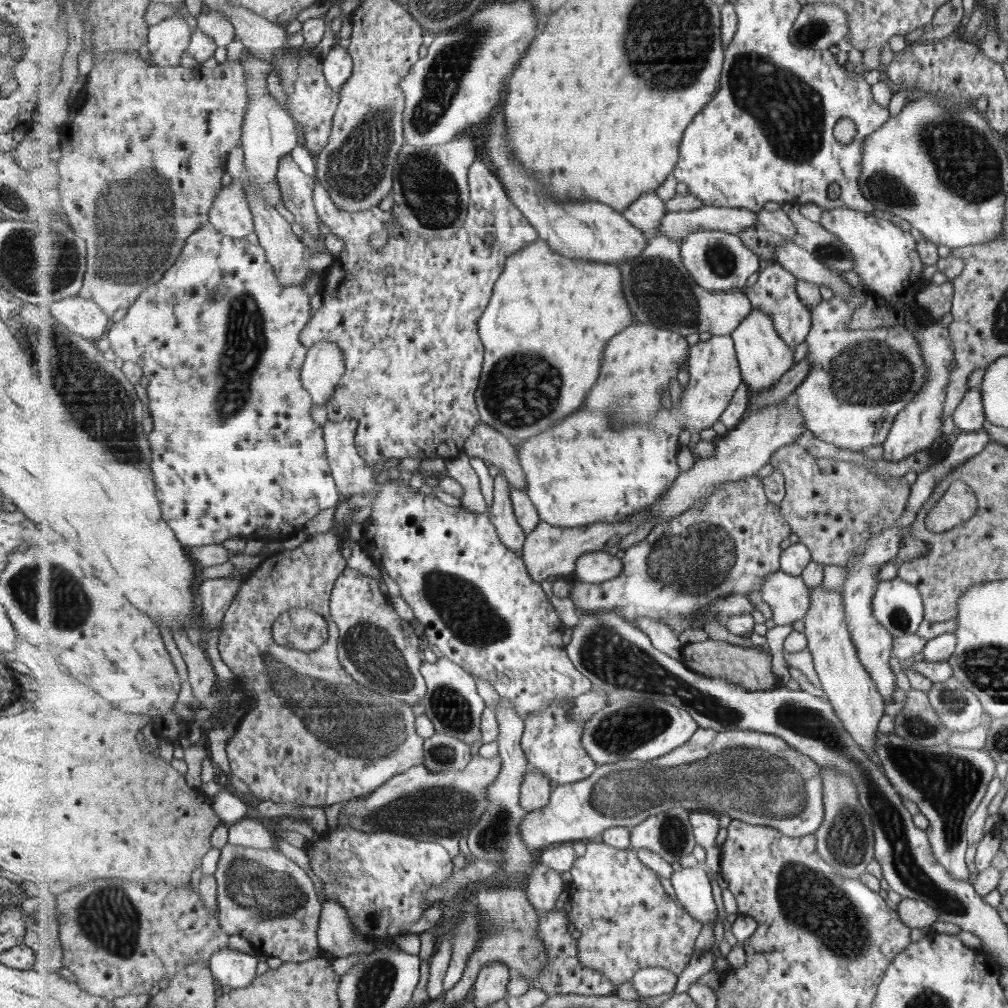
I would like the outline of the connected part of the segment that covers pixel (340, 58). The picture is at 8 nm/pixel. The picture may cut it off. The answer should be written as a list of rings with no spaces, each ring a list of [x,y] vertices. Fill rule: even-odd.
[[[334,45],[323,59],[324,74],[329,86],[340,91],[343,85],[353,76],[354,60],[348,49]]]

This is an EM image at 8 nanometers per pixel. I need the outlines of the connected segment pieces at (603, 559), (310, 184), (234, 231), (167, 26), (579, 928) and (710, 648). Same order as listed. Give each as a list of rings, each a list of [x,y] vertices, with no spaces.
[[[597,550],[584,554],[577,561],[575,575],[582,582],[591,582],[599,585],[601,582],[618,578],[623,572],[622,559],[607,553],[607,550]]]
[[[292,153],[282,159],[278,184],[285,207],[295,216],[295,222],[303,225],[306,232],[312,234],[317,242],[321,242],[321,230],[319,230],[321,220],[314,203],[317,179],[302,172]]]
[[[232,179],[231,184],[222,188],[211,207],[210,224],[227,238],[245,239],[256,232],[254,214],[250,209],[243,183]]]
[[[179,14],[155,24],[149,29],[150,63],[159,67],[178,67],[188,50],[193,30]]]
[[[595,840],[586,843],[586,848],[585,854],[573,865],[572,881],[567,886],[571,892],[567,913],[576,930],[582,965],[598,970],[616,985],[629,982],[641,969],[653,966],[666,967],[681,976],[691,962],[704,923],[669,896],[657,872],[639,860],[637,850],[621,849]]]
[[[708,639],[704,642],[688,644],[681,650],[682,662],[691,670],[711,677],[721,677],[729,682],[746,687],[751,691],[775,689],[780,685],[779,678],[773,672],[773,658],[768,646],[735,646],[727,642],[718,642]]]

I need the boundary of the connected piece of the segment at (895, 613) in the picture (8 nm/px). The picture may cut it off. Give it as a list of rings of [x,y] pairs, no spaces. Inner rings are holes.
[[[898,577],[880,582],[874,616],[896,637],[915,633],[925,617],[918,588]]]

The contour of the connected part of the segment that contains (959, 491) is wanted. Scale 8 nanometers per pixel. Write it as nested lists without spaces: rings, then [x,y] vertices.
[[[954,481],[941,500],[926,514],[925,525],[935,533],[945,532],[950,528],[965,524],[977,518],[978,501],[974,491],[961,481]]]

